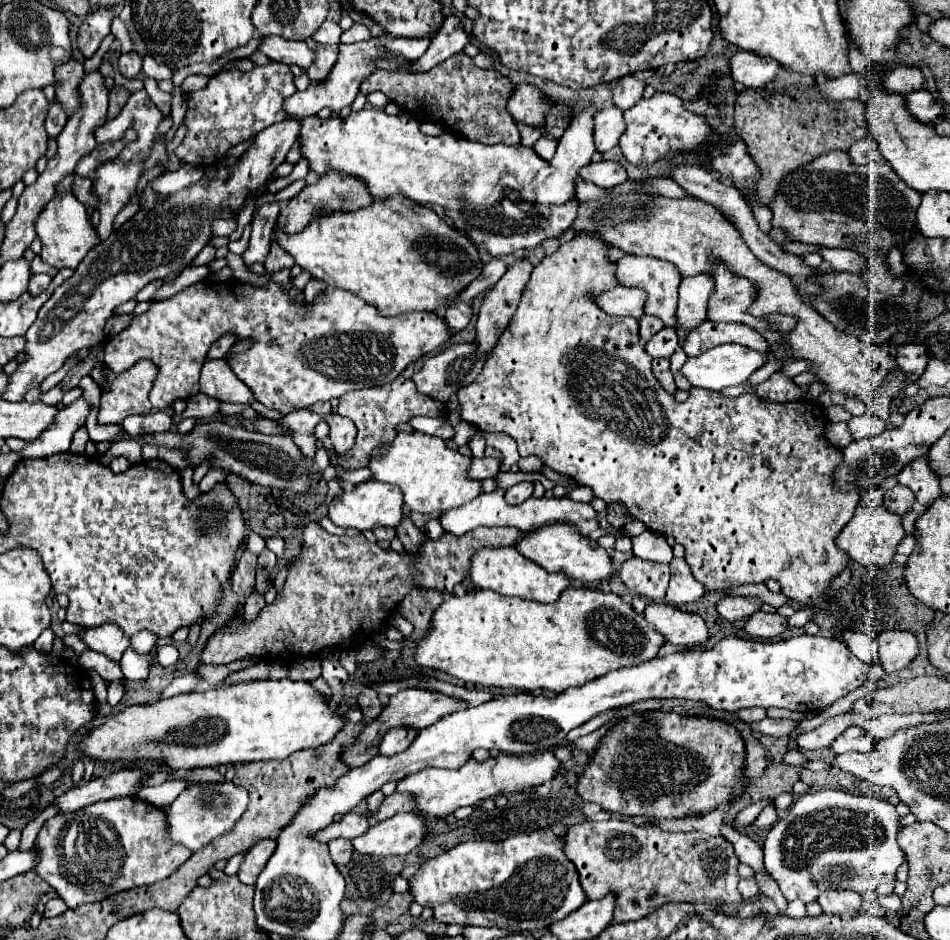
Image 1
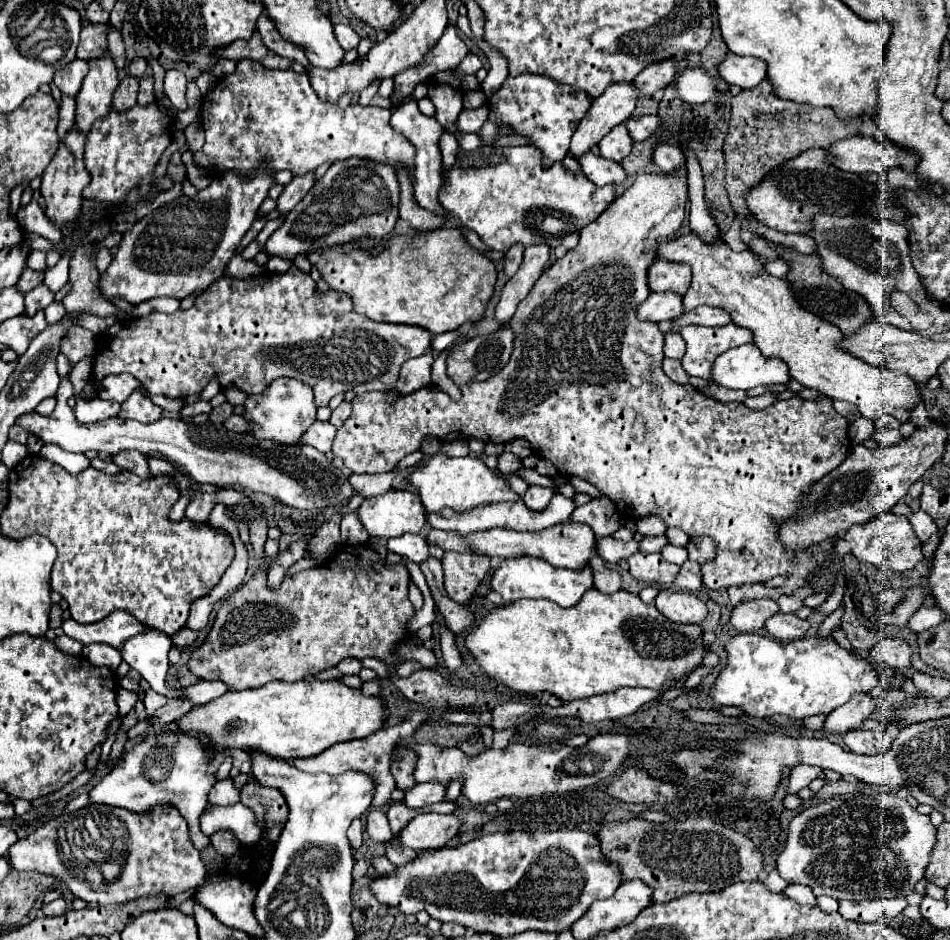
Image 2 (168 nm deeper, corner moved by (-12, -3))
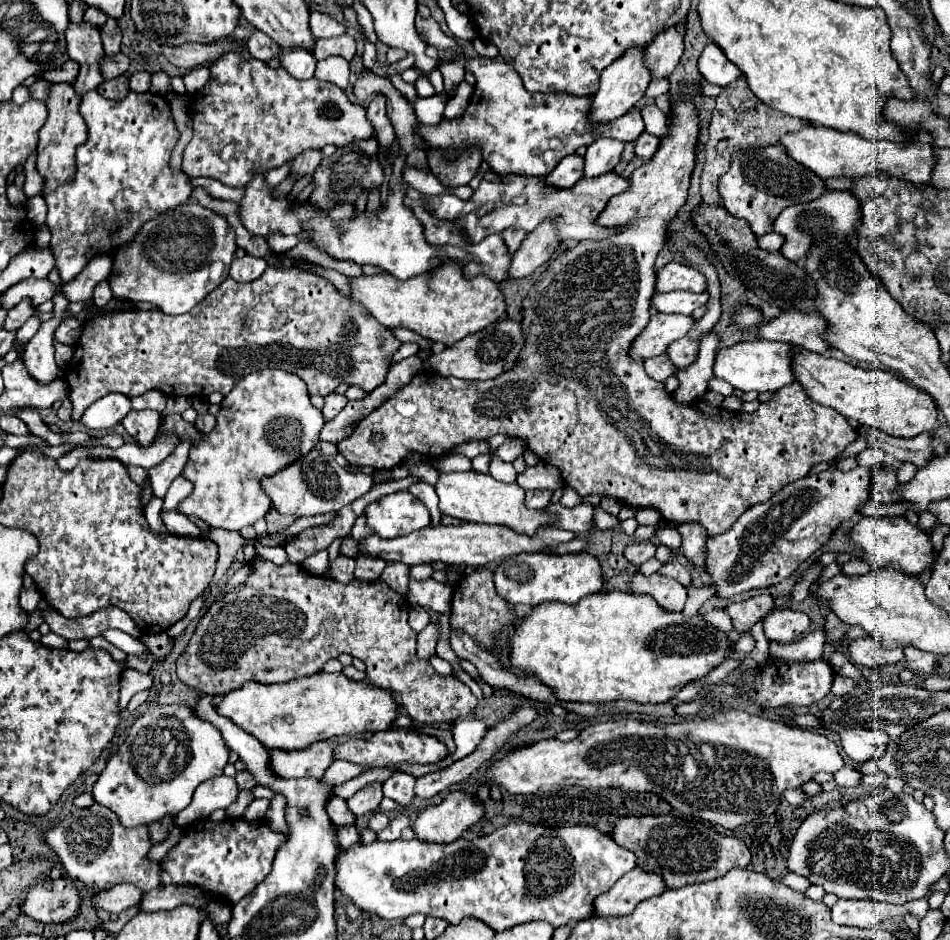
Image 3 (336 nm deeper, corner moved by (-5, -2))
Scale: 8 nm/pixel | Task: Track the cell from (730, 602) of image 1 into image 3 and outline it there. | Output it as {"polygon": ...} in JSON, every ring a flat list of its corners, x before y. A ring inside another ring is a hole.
{"polygon":[[763,594,763,596,753,596,749,600,743,600,743,602,733,602,725,610,731,616,733,628,737,632,749,632,755,622,759,622,761,618,765,618,769,612,775,610,775,602,771,596]]}

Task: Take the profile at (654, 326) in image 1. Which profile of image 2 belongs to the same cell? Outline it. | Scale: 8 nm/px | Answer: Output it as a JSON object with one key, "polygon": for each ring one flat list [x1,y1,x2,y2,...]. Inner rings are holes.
{"polygon":[[690,231,688,235,682,235,682,237,672,239,668,243,660,243,656,247,656,255,660,259,684,263,684,265,692,267,692,283,690,283,688,293,682,297,684,315,690,313,690,309,696,309,700,305,722,307,732,315,732,321,736,325,748,327,754,333,754,343,758,345,758,349,766,357,782,359,790,369,790,377,796,379,798,383,802,383,804,387,816,389,816,391,828,395,830,399,848,401,848,403,856,405,864,417,870,417,870,419,878,419,882,415,892,415,900,421,910,419,910,409,920,399,920,391,914,385,914,381,908,375,900,375,900,373,894,373,888,369,882,371,878,367,872,367,866,361,858,361,858,357,854,357,852,353,846,353,846,349,842,349,844,333,840,333,840,329,836,325,830,325,828,321,822,321,822,319,814,317,814,313,802,309,794,297,794,291,790,289,790,281,774,277,768,271,764,271,764,263,754,251,736,253,730,249,730,245,726,245,722,235,714,237,712,243,706,243,698,233]]}

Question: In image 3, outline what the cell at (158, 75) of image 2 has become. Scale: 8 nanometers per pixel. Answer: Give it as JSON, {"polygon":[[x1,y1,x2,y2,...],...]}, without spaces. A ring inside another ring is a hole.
{"polygon":[[157,72,157,74,153,74,153,84,151,84,149,92,165,96,169,92,169,86,171,86,171,78,165,72]]}

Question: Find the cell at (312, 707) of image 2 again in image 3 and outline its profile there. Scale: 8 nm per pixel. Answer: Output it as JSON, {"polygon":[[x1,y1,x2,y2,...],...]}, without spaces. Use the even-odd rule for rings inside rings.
{"polygon":[[317,672,309,678,273,686,247,682,243,688,225,694,217,712,255,736,269,750,297,750,331,736,387,730,397,718,397,702,391,690,351,680,345,674]]}

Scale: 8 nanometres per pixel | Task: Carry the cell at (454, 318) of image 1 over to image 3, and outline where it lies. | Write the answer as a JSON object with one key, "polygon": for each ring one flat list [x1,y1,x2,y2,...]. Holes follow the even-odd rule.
{"polygon":[[405,342,405,344,401,344,399,346,399,352,395,352,395,356,391,356,391,364,395,364,395,362,399,362,399,360,403,360,403,358,409,358,409,356,415,356,417,354,417,350,419,350,419,346,417,344,411,344,411,342]]}

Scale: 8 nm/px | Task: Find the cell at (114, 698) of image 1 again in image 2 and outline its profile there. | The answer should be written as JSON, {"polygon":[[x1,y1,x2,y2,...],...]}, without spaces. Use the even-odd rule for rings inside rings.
{"polygon":[[130,669,128,674,122,678,122,681,120,681,120,686,124,689,134,691,138,695,138,699,143,701,145,691,140,688,140,680,140,674,135,669]]}

